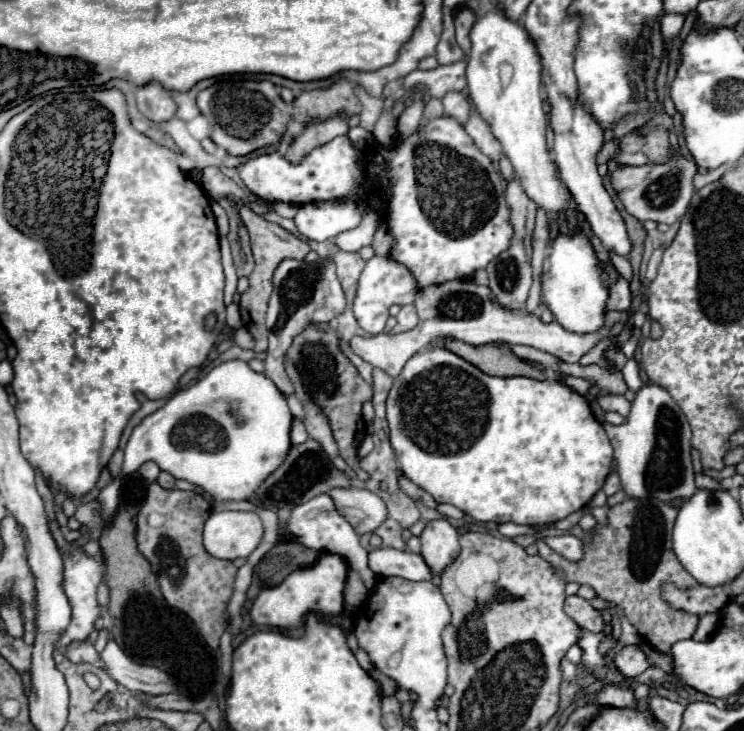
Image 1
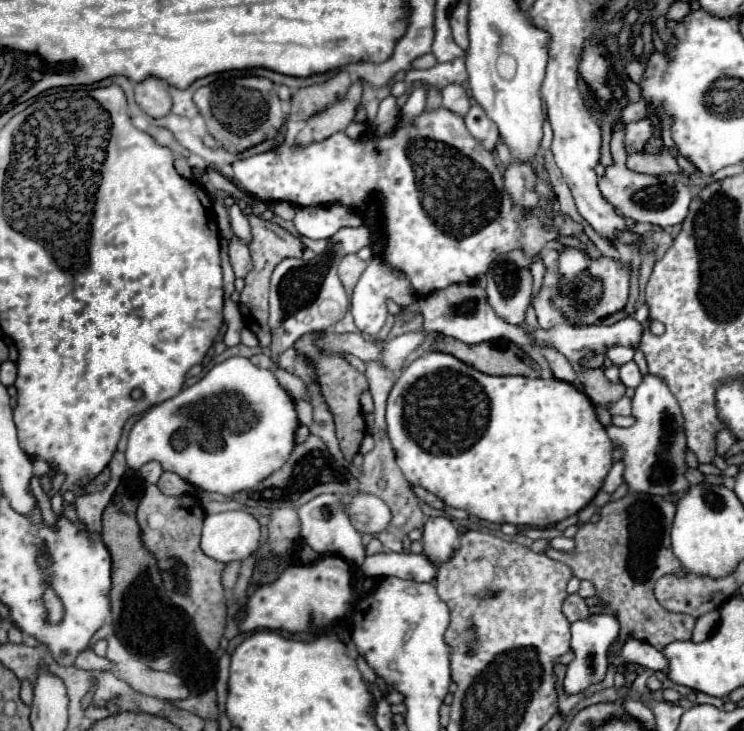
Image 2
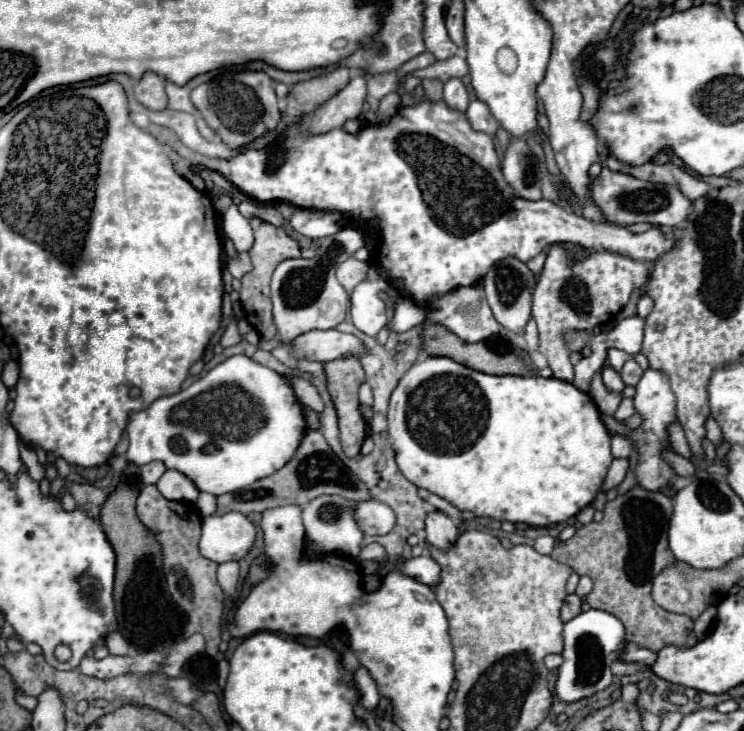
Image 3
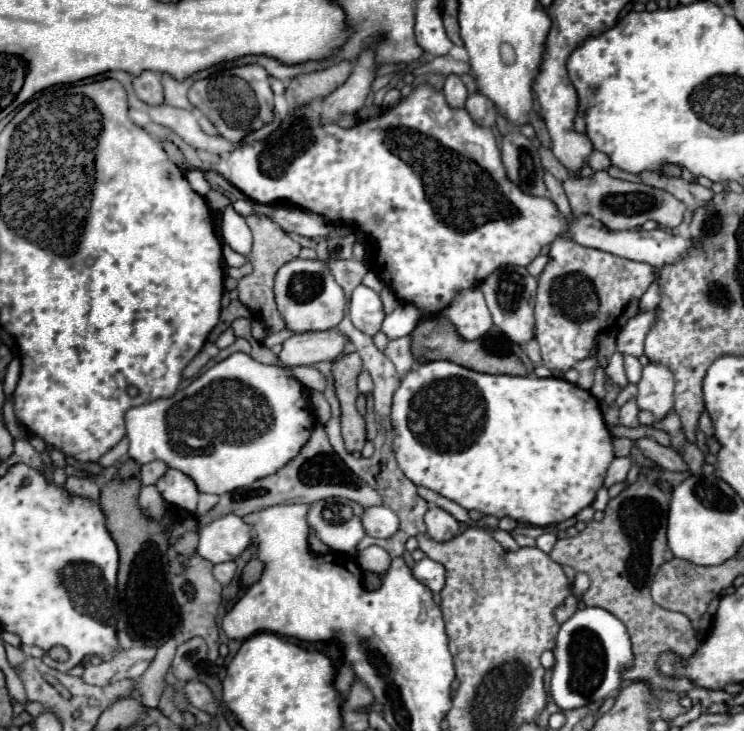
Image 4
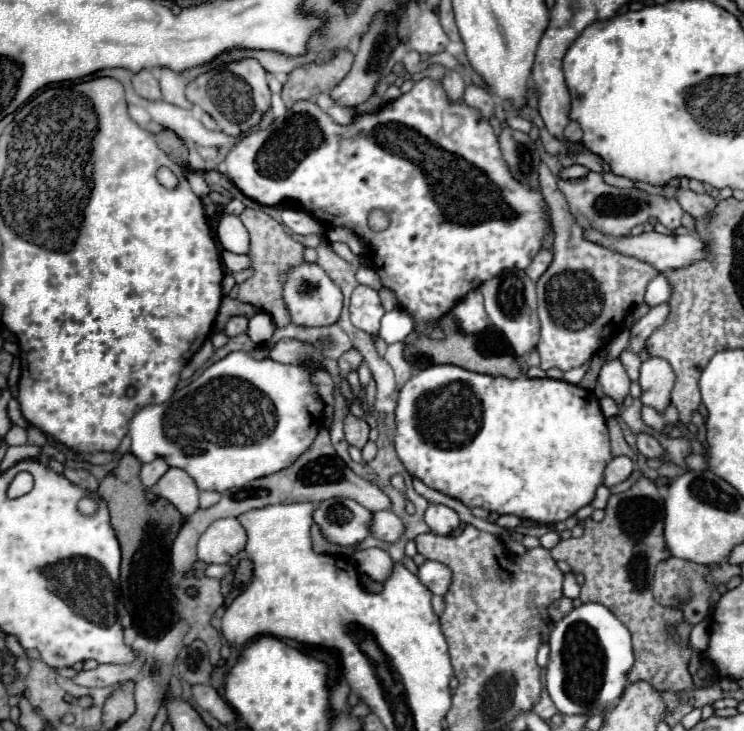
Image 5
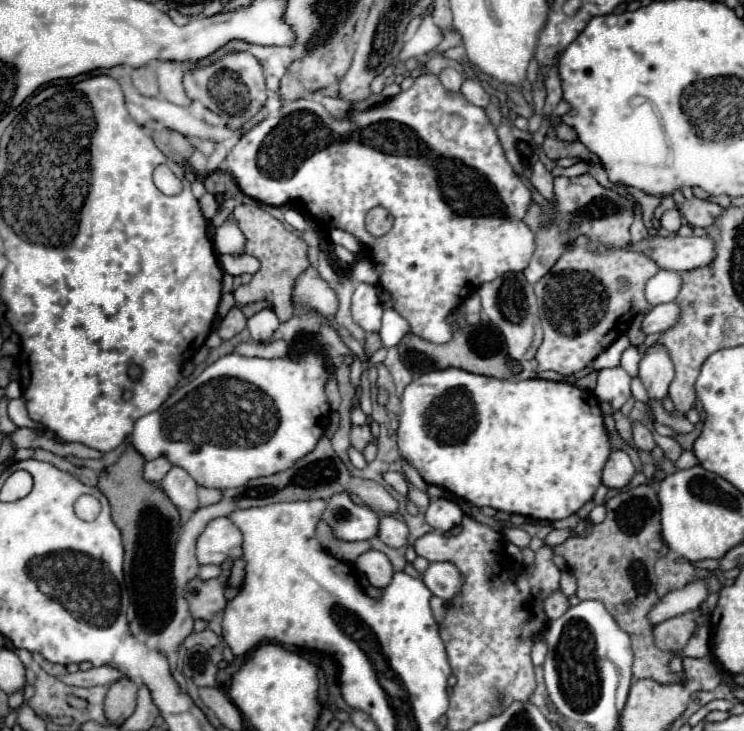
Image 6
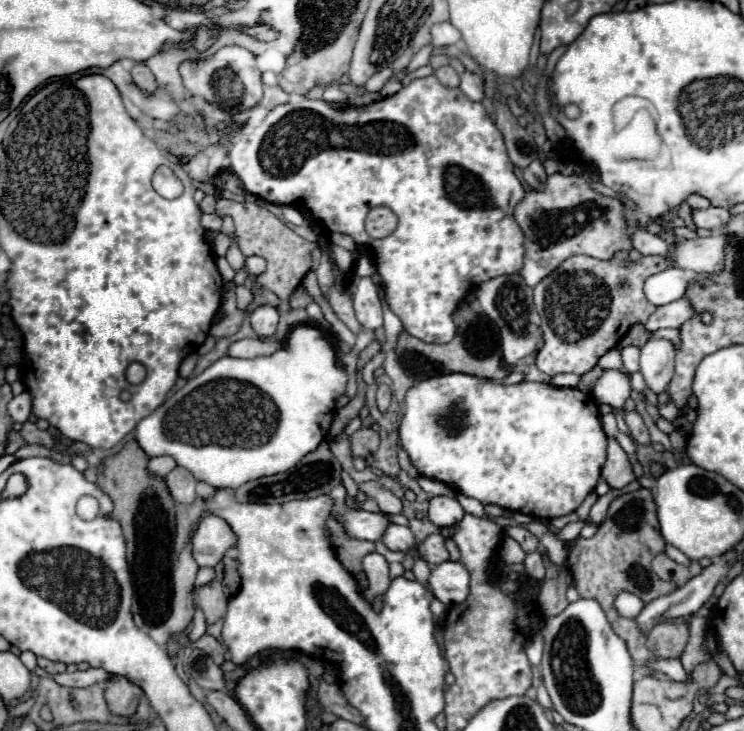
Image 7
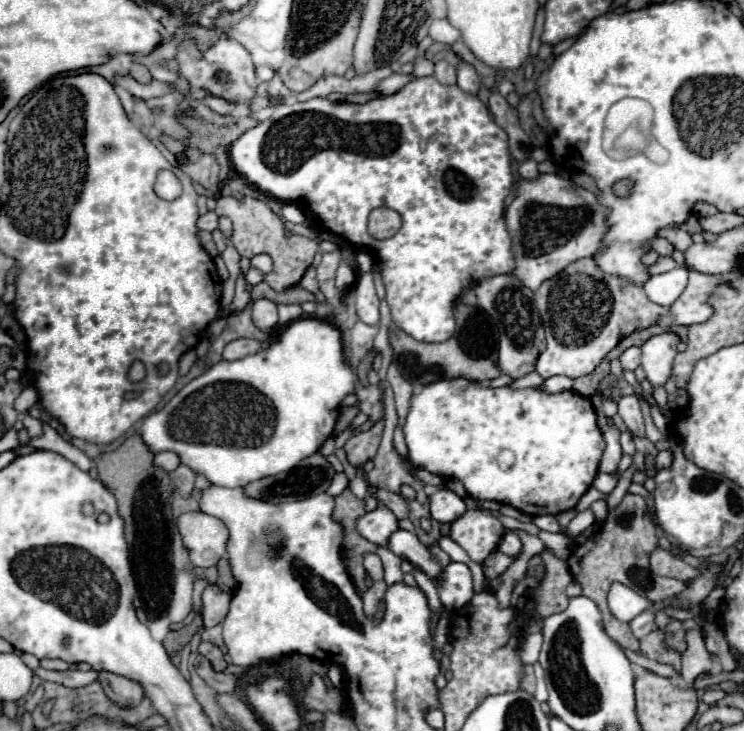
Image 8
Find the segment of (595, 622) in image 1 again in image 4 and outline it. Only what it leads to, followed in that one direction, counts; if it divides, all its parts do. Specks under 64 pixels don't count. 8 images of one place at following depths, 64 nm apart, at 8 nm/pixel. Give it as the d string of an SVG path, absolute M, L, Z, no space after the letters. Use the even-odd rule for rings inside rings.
M568 596L568 598L554 610L554 618L556 618L558 622L566 622L566 620L576 612L576 608L578 608L578 600L576 600L574 596Z

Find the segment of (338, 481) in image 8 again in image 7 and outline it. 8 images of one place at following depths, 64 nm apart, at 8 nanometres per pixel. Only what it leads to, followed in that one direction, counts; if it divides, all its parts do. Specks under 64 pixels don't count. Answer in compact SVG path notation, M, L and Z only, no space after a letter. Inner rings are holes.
M344 484L334 486L332 492L330 492L330 498L334 500L332 514L338 516L344 522L344 528L346 528L348 536L358 538L358 540L370 540L370 542L382 540L386 528L392 524L390 518L386 514L382 514L382 512L350 510L344 504L344 496L346 496Z

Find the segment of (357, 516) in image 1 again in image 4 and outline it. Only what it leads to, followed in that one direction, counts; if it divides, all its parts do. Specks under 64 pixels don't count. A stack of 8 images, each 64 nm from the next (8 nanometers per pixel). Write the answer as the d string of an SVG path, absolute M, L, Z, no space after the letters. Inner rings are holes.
M372 506L364 510L362 524L372 538L392 538L400 530L398 516L386 506Z

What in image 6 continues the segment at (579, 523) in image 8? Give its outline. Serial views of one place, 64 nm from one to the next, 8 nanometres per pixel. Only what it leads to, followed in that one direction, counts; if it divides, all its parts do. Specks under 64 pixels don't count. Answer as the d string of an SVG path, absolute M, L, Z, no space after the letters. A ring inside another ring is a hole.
M564 528L564 530L552 530L548 536L546 536L546 544L548 546L560 546L560 544L564 544L570 536L574 534L574 530L572 528Z

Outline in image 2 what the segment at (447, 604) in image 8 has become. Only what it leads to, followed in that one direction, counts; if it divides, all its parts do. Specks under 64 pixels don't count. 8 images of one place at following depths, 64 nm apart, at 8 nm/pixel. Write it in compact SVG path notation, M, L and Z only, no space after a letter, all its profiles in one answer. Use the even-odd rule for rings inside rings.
M382 552L368 556L360 566L364 576L398 576L414 582L432 582L438 572L438 566L430 562L424 554L396 554L396 552Z

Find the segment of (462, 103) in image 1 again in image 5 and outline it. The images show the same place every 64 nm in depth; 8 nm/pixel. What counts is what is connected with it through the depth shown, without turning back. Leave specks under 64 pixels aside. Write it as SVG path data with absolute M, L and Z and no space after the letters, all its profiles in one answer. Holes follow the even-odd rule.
M446 70L444 78L442 78L442 86L444 86L450 100L462 100L466 84L464 84L464 78L458 70Z

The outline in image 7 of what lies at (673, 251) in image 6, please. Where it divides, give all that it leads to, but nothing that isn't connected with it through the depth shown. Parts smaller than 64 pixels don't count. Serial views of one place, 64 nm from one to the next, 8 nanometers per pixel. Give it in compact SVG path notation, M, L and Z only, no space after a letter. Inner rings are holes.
M712 234L710 238L684 240L676 244L676 254L668 256L674 266L696 274L718 274L724 270L728 234Z

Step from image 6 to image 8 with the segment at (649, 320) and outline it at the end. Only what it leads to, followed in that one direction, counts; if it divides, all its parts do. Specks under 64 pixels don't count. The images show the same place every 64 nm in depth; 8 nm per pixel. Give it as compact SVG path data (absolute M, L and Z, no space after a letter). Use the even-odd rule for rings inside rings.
M690 272L690 282L684 294L672 304L670 312L660 318L658 324L664 326L674 326L674 324L698 324L706 322L712 314L714 308L710 306L710 296L716 290L716 286L728 284L728 278L724 276L712 276L712 274L702 274L702 272Z

